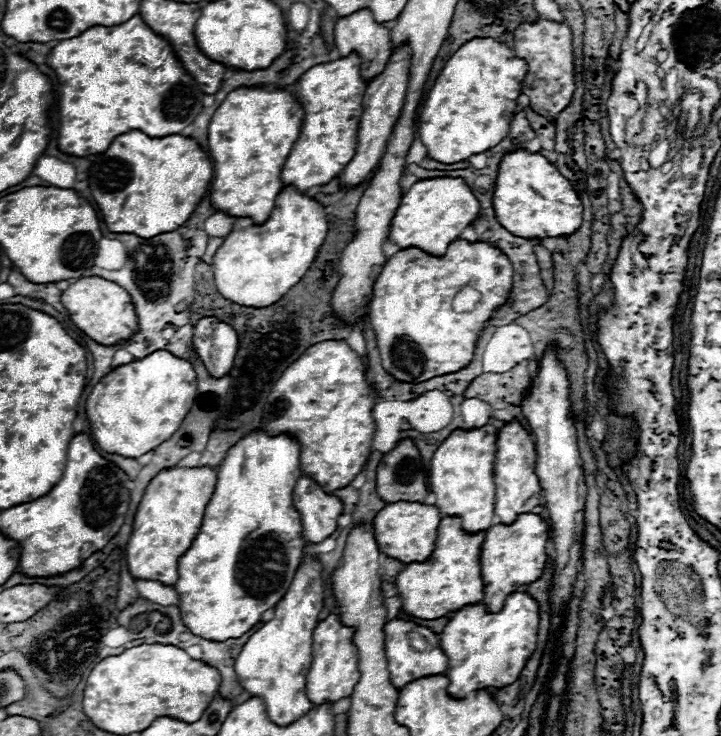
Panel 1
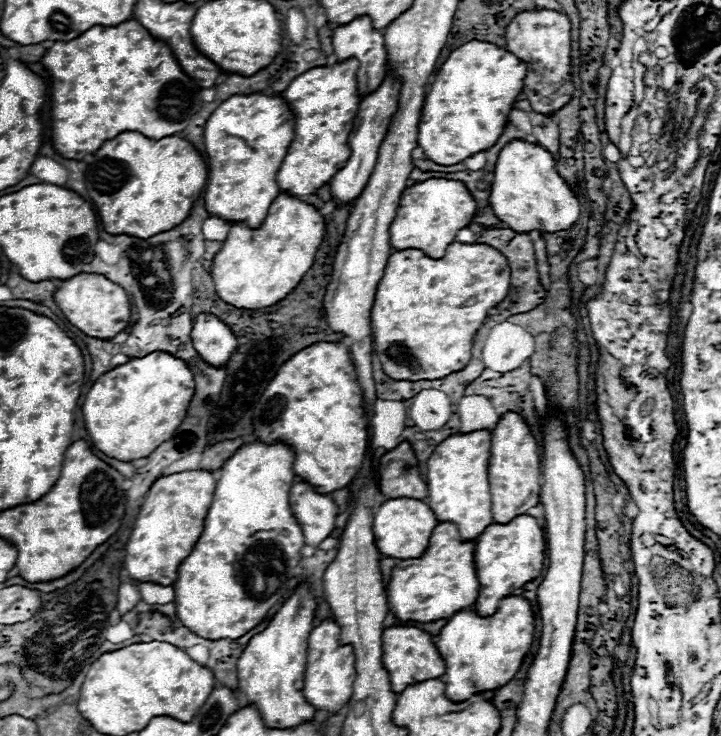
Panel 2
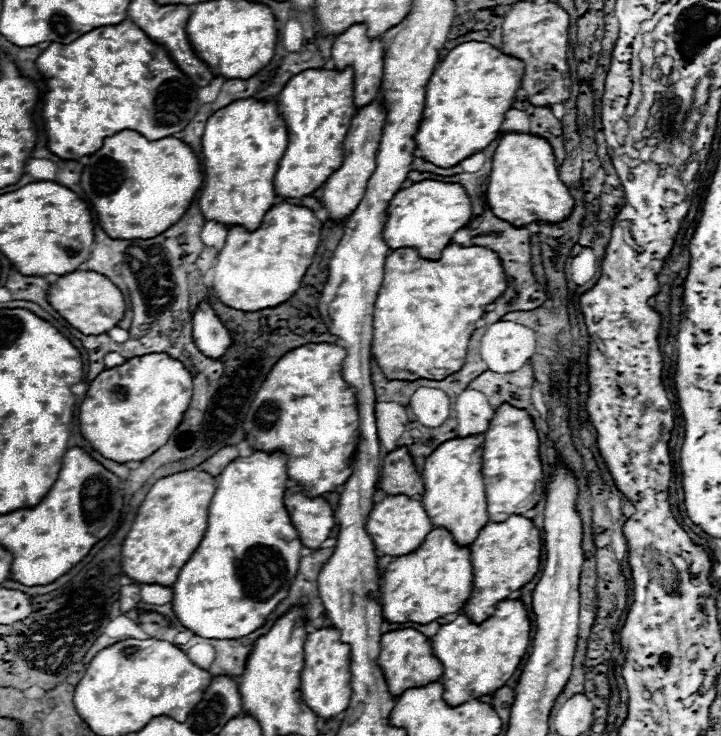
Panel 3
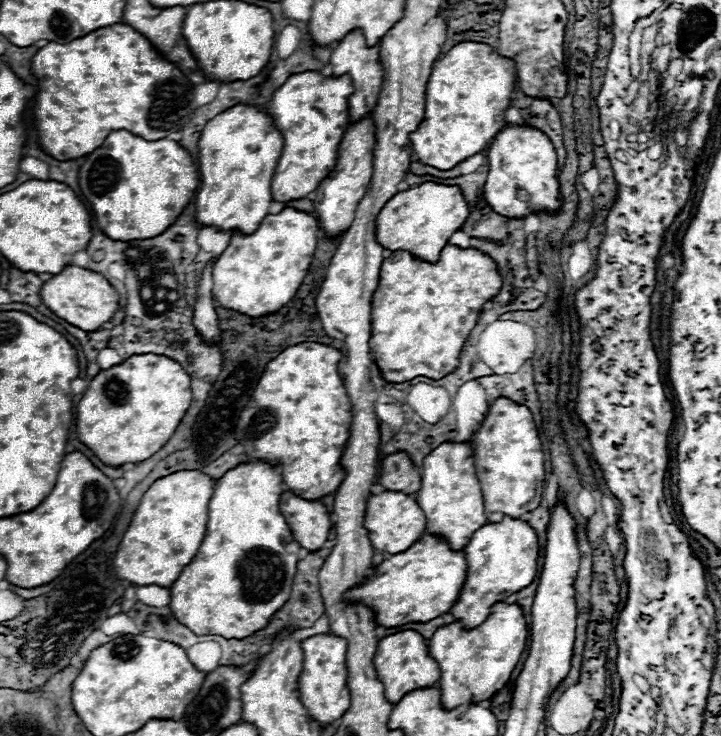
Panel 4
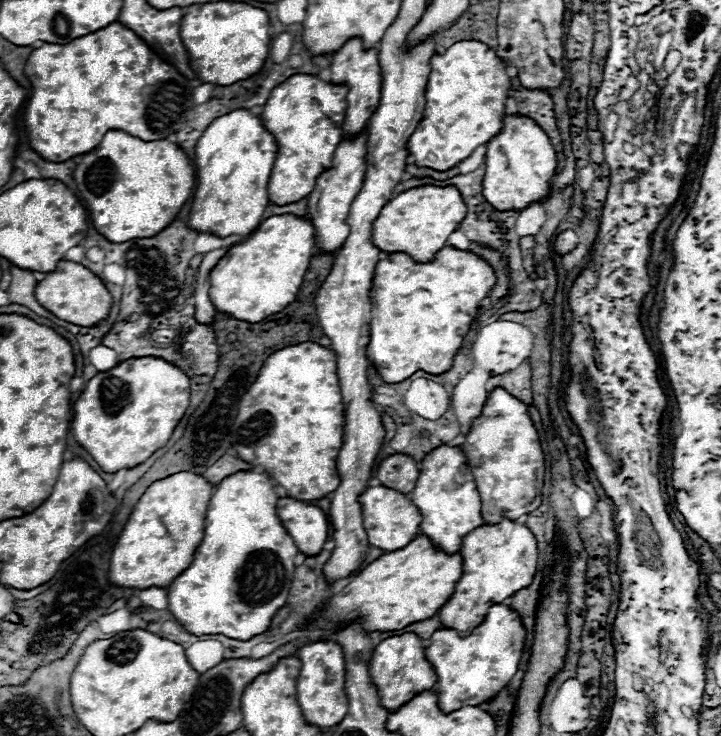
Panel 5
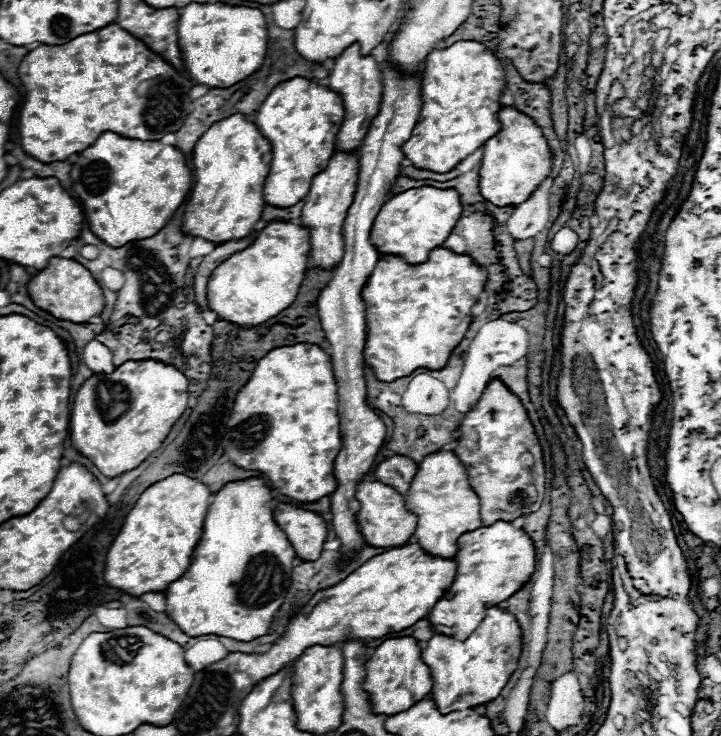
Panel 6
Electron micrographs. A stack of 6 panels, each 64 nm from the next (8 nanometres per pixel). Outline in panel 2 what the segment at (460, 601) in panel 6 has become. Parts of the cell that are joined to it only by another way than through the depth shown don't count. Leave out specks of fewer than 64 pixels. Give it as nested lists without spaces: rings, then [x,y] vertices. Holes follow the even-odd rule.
[[[520,514],[508,524],[490,524],[476,540],[474,560],[480,582],[480,594],[472,608],[476,608],[480,616],[496,614],[500,602],[506,596],[510,596],[514,590],[540,576],[544,566],[544,550],[544,528],[536,522],[534,516]]]

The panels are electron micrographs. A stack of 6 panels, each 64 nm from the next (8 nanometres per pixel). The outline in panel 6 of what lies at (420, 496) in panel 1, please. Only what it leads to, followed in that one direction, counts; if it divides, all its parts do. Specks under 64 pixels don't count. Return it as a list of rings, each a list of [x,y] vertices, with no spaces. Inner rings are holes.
[[[392,456],[376,468],[374,476],[376,476],[378,482],[382,482],[386,486],[392,486],[400,494],[406,494],[414,476],[416,476],[416,472],[418,472],[418,464],[412,458]]]

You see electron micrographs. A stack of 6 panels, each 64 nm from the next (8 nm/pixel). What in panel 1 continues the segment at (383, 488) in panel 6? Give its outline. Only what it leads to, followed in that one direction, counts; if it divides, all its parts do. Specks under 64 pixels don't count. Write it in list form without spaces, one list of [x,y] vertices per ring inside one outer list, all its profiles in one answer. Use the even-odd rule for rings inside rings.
[[[392,502],[382,508],[374,518],[374,536],[380,552],[390,558],[396,558],[404,564],[424,562],[432,556],[436,548],[436,536],[442,514],[436,506],[426,506],[420,502]]]

